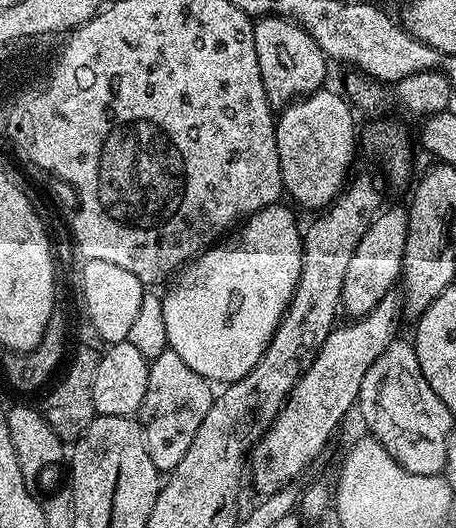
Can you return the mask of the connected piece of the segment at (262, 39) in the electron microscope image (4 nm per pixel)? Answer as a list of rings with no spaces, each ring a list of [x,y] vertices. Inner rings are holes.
[[[261,17],[254,22],[253,43],[257,47],[257,63],[261,67],[261,83],[265,87],[267,102],[272,107],[286,107],[292,101],[298,101],[301,97],[307,97],[310,93],[324,88],[327,77],[328,58],[323,56],[321,47],[313,43],[309,31],[305,31],[295,21],[288,17]]]

